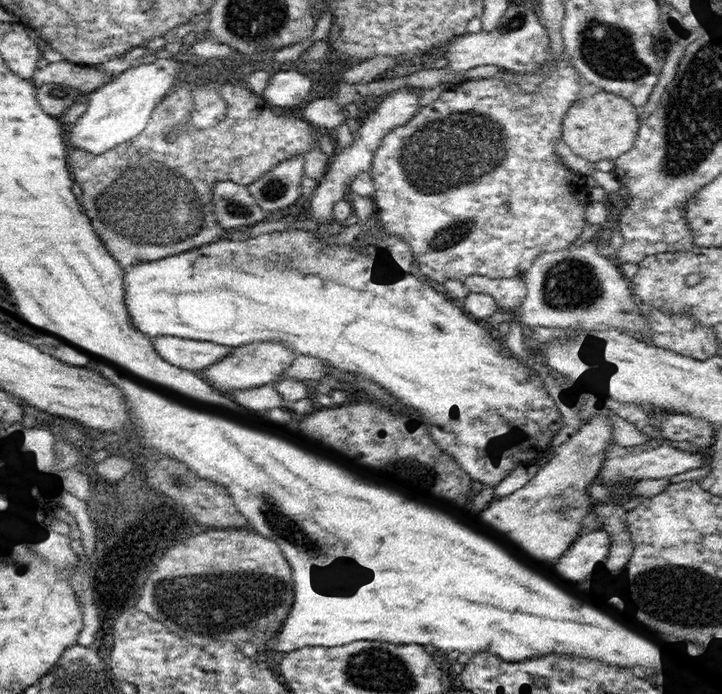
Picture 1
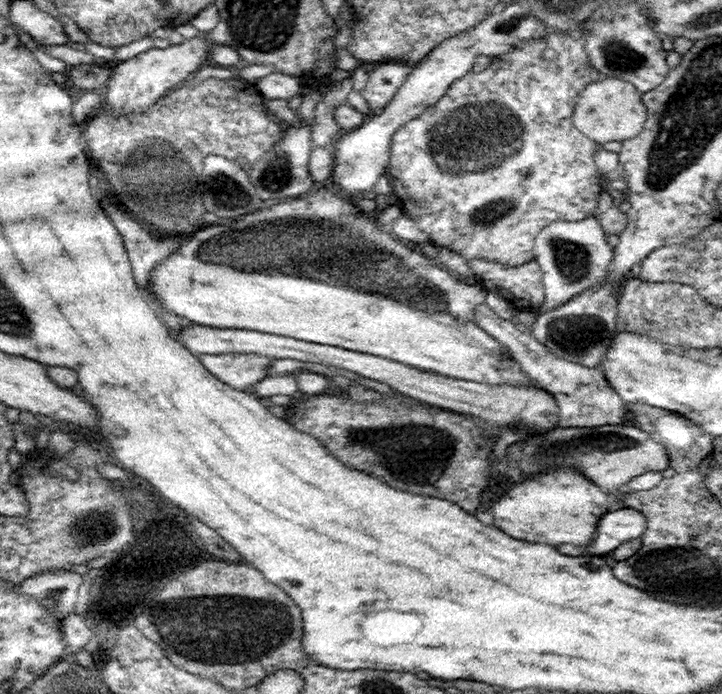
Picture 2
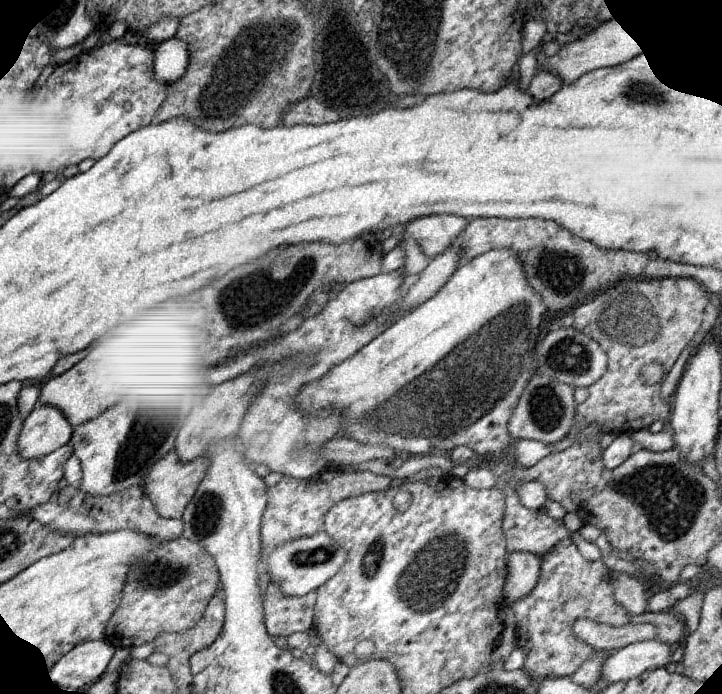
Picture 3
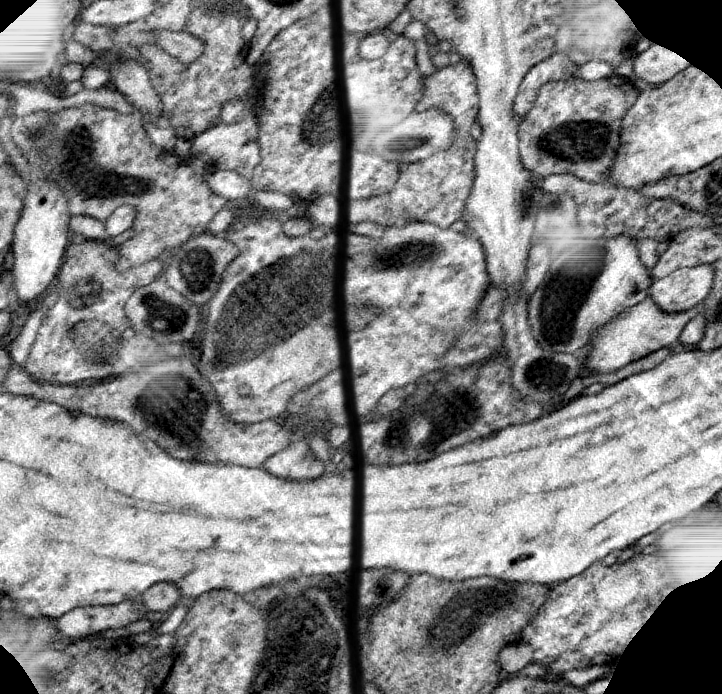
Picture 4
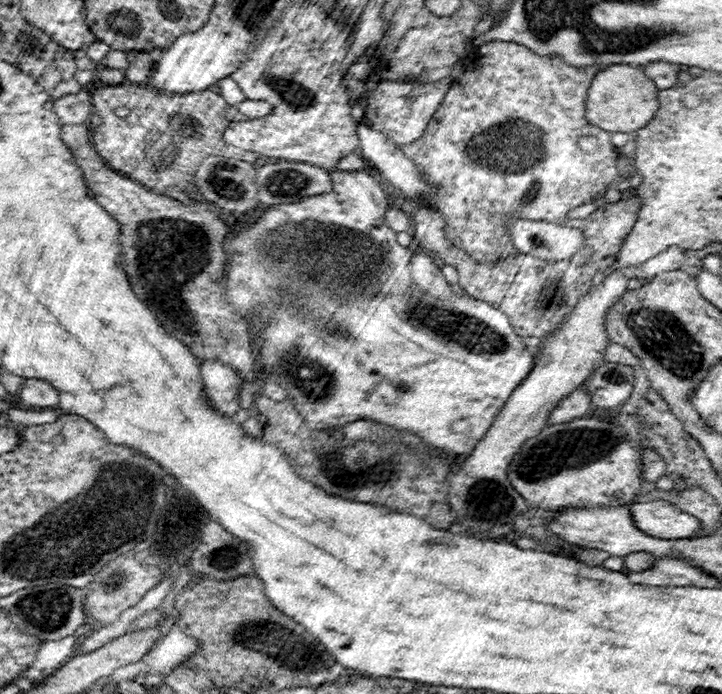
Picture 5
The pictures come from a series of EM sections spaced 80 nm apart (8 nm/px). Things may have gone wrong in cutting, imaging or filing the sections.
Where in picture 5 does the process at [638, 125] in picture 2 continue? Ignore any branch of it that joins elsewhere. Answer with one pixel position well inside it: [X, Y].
[621, 100]

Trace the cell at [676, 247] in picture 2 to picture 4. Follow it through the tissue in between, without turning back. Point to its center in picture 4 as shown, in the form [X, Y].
[559, 65]

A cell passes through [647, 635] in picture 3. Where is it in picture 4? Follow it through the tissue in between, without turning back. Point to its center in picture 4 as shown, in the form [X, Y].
[185, 46]

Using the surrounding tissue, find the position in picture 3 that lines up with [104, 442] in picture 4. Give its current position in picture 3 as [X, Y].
[618, 226]

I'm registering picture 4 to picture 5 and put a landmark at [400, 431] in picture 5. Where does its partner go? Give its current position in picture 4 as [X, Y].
[434, 382]

